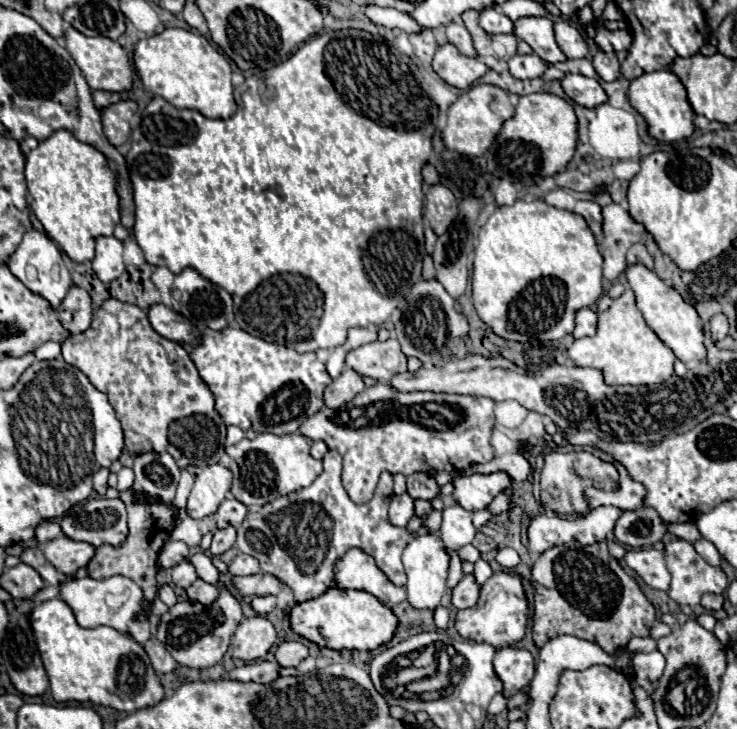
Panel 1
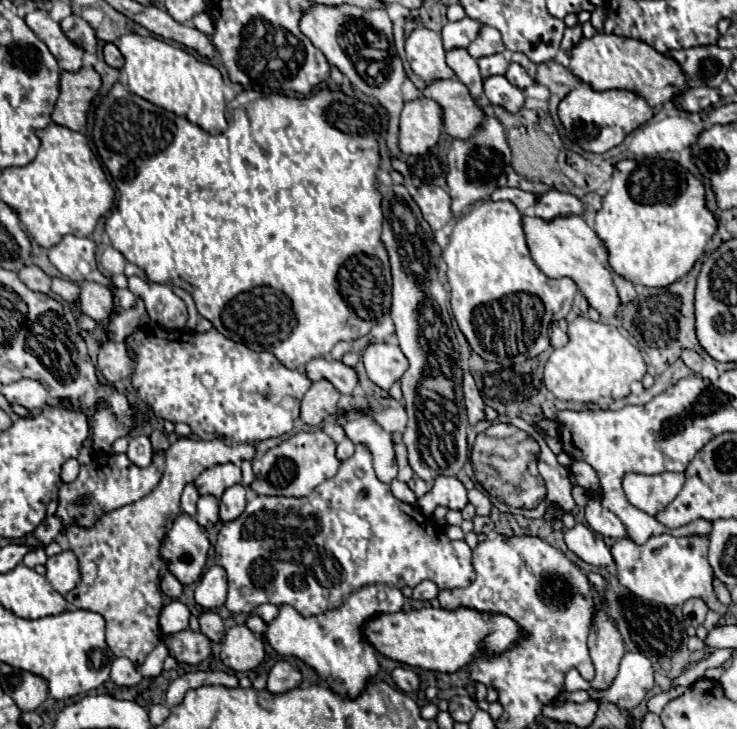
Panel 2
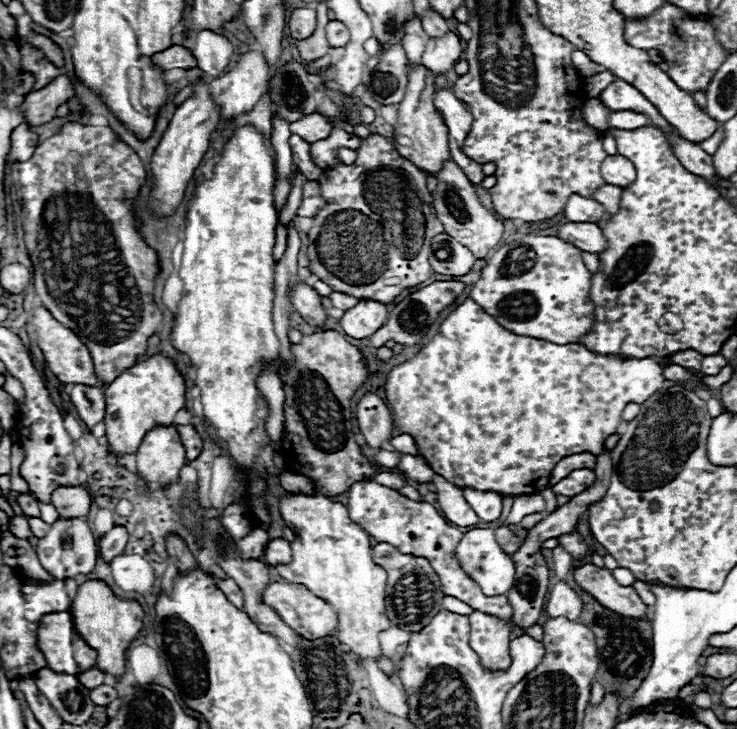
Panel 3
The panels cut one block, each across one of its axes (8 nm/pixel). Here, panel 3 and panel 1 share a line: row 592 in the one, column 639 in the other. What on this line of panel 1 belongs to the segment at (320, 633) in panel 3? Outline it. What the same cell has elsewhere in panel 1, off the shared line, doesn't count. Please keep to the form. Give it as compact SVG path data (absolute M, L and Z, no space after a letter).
M628 264L624 276L628 286L636 294L636 306L644 316L644 322L674 352L674 356L682 362L704 360L706 348L702 344L702 324L700 316L696 316L696 310L684 300L680 300L680 294L672 286L668 286L664 280L660 280L652 270L644 268L642 264Z

